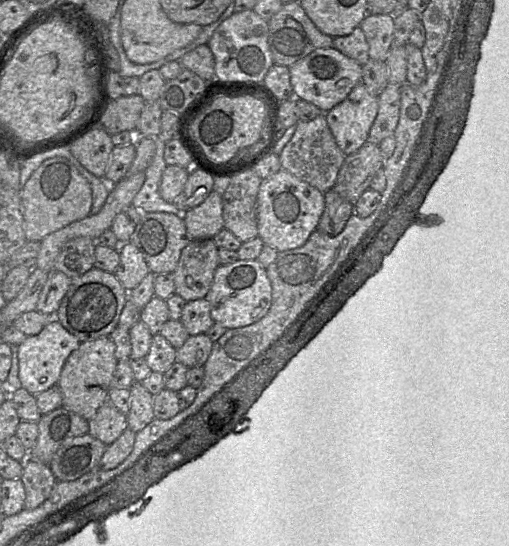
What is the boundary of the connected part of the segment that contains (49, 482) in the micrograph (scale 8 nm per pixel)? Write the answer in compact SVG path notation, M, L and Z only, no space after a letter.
M27 457L23 462L20 480L25 489L24 509L27 510L43 503L56 483L49 466L31 457Z

